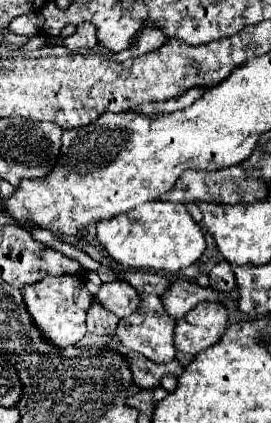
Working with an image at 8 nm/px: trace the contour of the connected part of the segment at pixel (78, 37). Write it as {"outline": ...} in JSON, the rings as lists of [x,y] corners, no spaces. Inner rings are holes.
{"outline":[[[80,23],[74,35],[66,38],[58,36],[55,39],[64,45],[64,47],[68,47],[70,51],[92,49],[98,43],[98,39],[96,39],[96,27],[92,23]]]}

